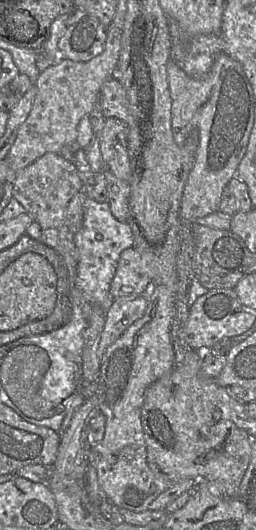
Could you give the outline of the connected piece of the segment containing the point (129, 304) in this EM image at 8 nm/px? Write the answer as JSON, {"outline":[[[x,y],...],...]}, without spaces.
{"outline":[[[139,295],[134,298],[114,299],[105,314],[105,324],[99,342],[99,356],[104,355],[122,333],[135,321],[140,319],[148,306],[148,296]]]}

